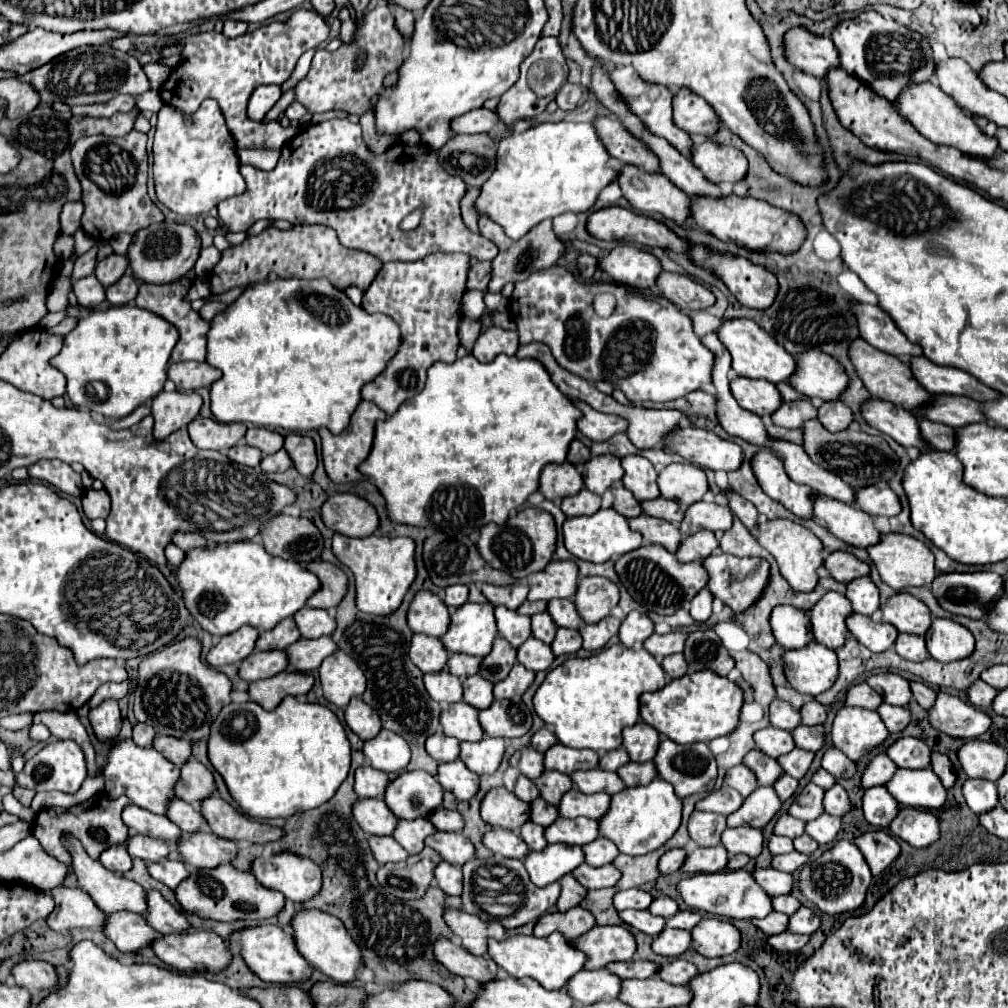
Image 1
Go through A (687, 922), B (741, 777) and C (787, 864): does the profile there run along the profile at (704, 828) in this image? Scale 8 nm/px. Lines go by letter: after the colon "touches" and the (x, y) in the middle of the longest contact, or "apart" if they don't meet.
A: apart
B: apart
C: apart

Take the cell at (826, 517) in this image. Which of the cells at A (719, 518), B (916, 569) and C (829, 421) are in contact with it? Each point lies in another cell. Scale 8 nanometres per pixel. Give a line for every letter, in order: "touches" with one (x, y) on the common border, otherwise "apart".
A: apart
B: touches (875, 542)
C: apart

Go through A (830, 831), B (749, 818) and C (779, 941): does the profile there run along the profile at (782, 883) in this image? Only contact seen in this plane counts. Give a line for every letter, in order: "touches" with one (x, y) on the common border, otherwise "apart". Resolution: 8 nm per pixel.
A: apart
B: apart
C: apart

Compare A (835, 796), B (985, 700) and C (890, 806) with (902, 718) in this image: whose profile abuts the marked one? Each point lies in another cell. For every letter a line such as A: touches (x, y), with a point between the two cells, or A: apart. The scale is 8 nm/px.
A: apart
B: apart
C: apart

